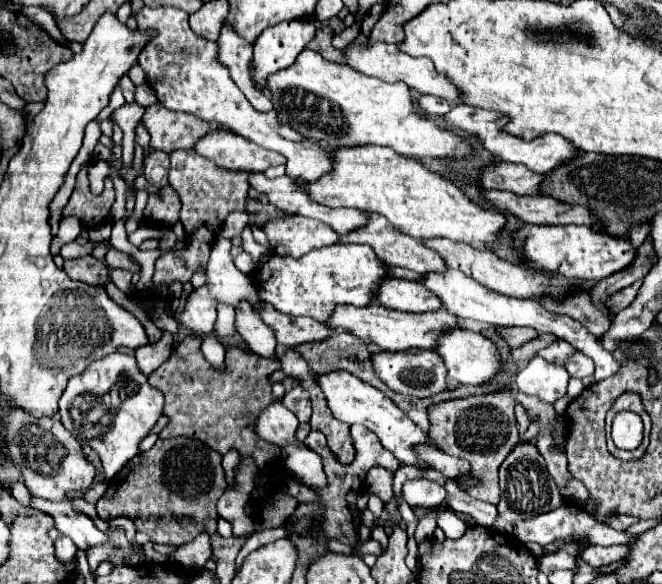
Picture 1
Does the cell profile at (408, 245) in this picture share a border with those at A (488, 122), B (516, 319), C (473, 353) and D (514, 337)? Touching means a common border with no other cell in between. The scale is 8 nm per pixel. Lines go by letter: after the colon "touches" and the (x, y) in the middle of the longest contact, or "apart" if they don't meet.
A: apart
B: touches (437, 273)
C: apart
D: apart

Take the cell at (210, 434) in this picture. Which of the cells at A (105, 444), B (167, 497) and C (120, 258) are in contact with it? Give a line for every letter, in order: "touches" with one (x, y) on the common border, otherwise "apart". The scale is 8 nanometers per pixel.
A: touches (159, 391)
B: touches (194, 438)
C: apart

